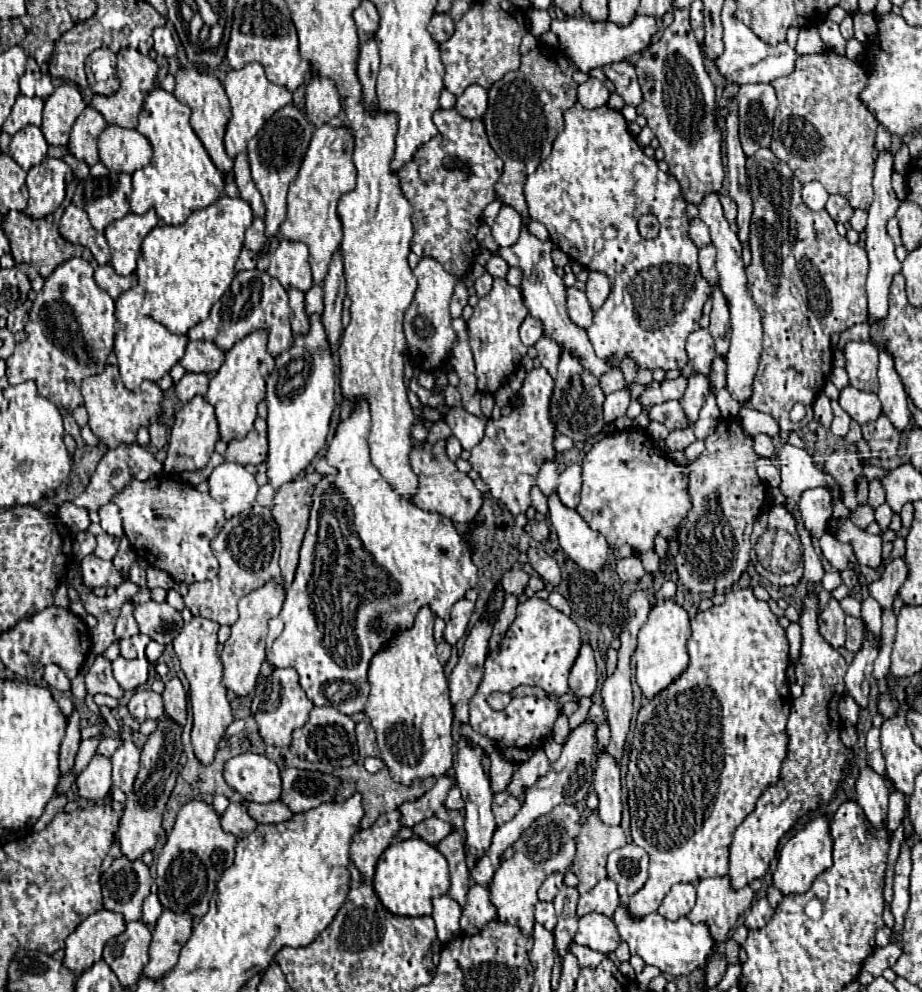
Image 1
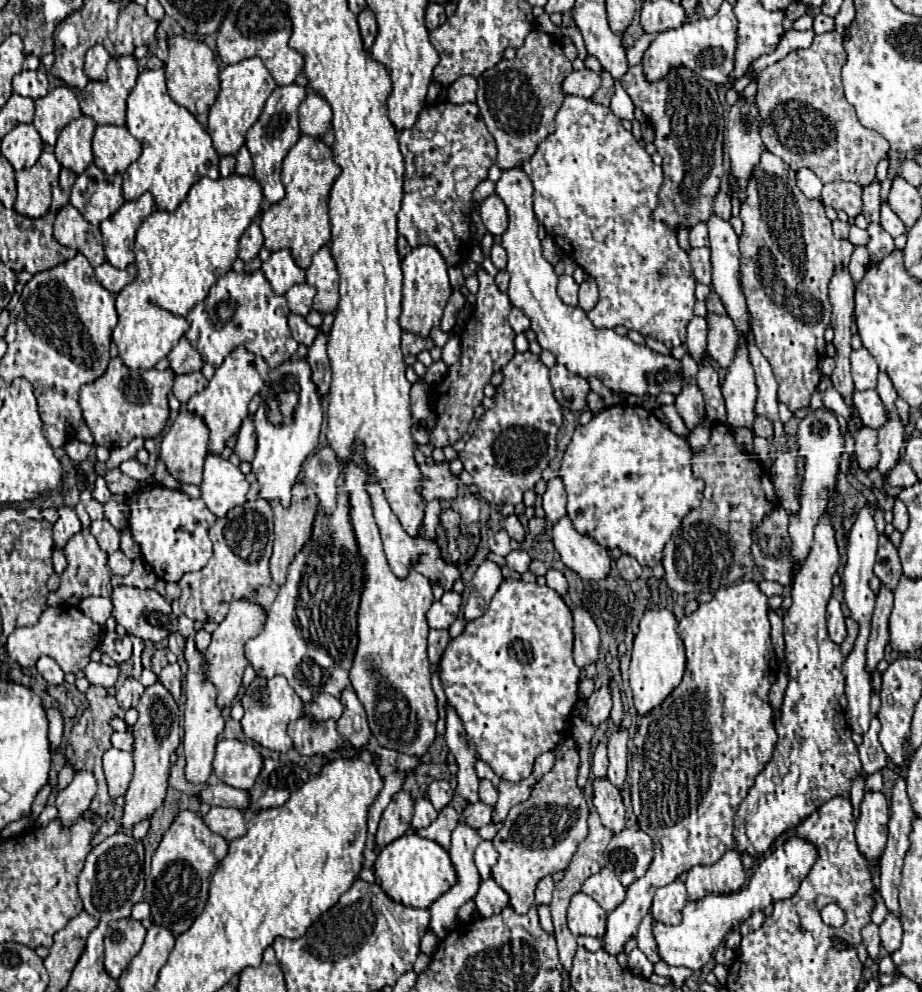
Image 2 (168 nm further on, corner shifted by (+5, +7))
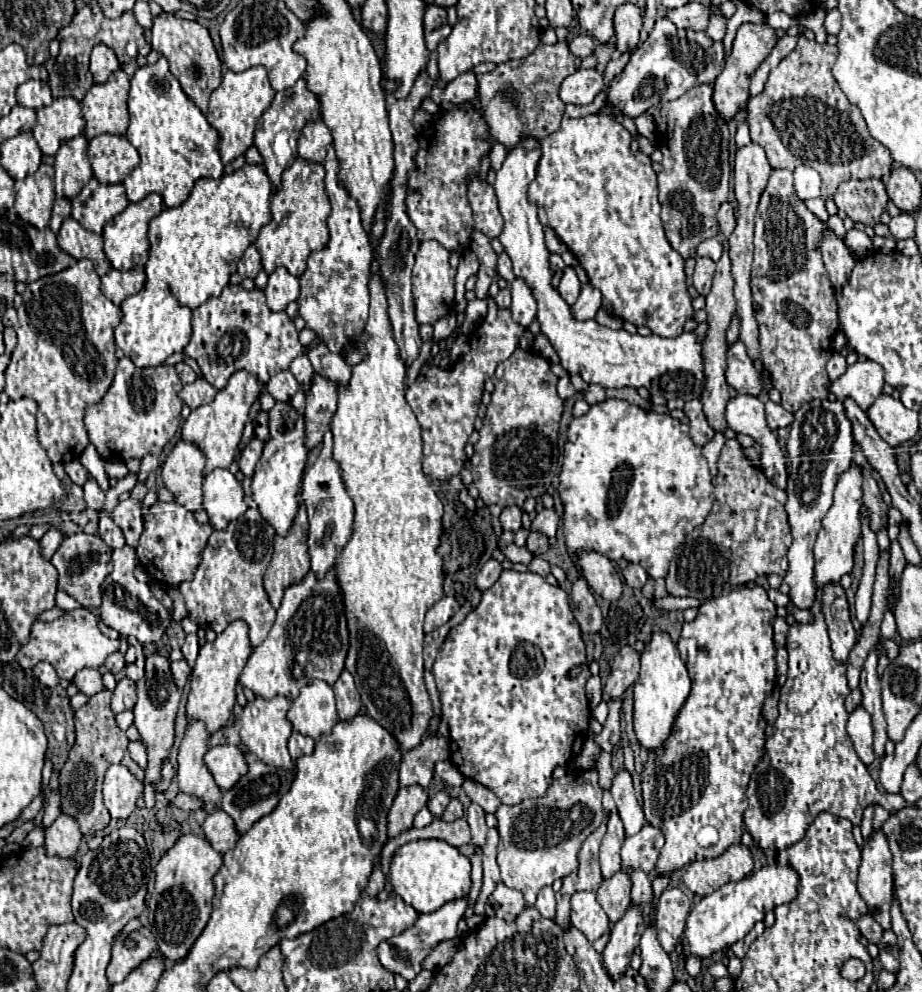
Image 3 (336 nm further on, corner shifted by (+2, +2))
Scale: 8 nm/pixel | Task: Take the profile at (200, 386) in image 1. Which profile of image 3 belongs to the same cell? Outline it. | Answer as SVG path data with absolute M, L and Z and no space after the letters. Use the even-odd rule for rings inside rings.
M196 379L194 383L184 385L178 395L180 395L180 399L182 399L190 409L198 409L200 405L210 403L216 393L218 393L218 391L216 391L208 381Z

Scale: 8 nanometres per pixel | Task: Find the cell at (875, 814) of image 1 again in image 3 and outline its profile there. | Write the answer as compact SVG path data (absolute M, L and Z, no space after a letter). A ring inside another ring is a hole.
M878 831L878 835L872 833L872 837L864 843L858 893L864 899L868 913L882 925L882 929L892 929L892 855L882 831Z

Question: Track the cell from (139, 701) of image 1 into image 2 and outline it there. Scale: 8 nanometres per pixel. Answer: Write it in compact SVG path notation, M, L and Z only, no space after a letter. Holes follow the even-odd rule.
M127 678L125 684L117 690L117 696L115 698L117 698L117 702L119 702L121 708L129 710L129 708L137 708L139 698L143 696L143 692L145 692L145 686L139 680Z

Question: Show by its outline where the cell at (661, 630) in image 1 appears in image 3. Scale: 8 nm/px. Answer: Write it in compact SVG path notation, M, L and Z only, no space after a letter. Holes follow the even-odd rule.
M654 633L648 643L648 653L642 653L640 659L640 679L634 683L634 733L644 749L656 751L670 737L672 725L690 693L690 677L668 633Z

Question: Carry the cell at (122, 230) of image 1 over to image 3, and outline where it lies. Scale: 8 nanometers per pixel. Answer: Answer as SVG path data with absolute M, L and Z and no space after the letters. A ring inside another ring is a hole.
M148 195L144 201L138 203L130 203L122 213L118 213L116 217L112 217L106 225L104 225L104 253L110 259L112 267L118 271L128 271L128 269L136 269L136 267L144 267L148 261L148 249L150 249L150 241L148 241L148 223L164 209L162 197L160 195Z

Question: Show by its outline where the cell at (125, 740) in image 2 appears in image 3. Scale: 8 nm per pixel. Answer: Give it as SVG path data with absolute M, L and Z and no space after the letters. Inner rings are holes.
M142 741L128 743L128 751L130 751L130 757L132 757L142 769L146 769L148 759L146 759L146 747L144 747L144 743L142 743Z

